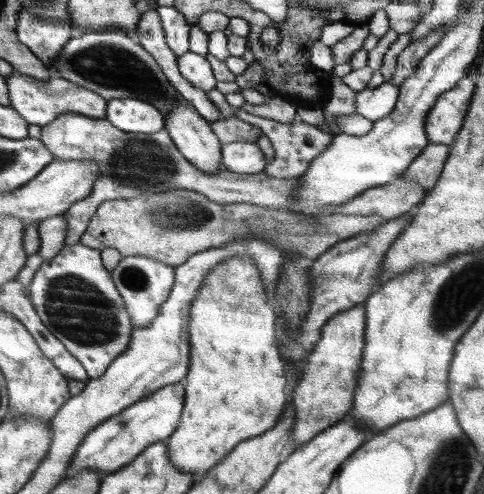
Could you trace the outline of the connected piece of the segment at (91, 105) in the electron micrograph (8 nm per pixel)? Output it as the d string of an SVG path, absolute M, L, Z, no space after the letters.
M16 71L7 77L6 82L11 106L26 119L26 122L30 122L30 125L46 127L62 114L70 114L70 111L74 111L74 114L88 115L90 118L106 117L108 100L78 83L70 82L70 79L52 75L48 81L42 81Z

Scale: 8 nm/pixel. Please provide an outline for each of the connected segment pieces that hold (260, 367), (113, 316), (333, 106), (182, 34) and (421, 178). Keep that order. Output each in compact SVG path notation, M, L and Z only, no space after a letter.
M232 257L228 261L217 264L205 278L199 293L196 295L190 307L189 341L190 341L190 366L188 374L184 378L185 400L181 417L176 430L167 437L167 458L180 472L189 472L197 478L203 476L207 470L216 466L237 444L249 438L260 436L270 430L284 415L286 409L286 378L283 369L284 360L281 357L276 340L276 314L272 307L266 306L270 294L263 287L259 270L250 257Z
M81 242L72 246L64 246L61 253L52 260L42 262L29 284L28 297L41 321L63 343L66 350L81 361L89 378L101 377L109 366L129 348L135 330L120 289L113 281L111 271L106 270L101 260L101 252Z
M332 76L329 80L330 95L328 102L323 104L324 124L318 124L318 129L326 133L331 133L328 128L334 127L334 120L336 117L354 115L356 113L356 95L349 86L346 86L342 79L337 76Z
M160 6L156 9L160 15L161 25L165 32L166 44L176 56L182 56L189 51L189 32L191 24L174 6Z
M429 144L401 174L404 180L420 183L426 192L438 181L444 163L449 155L450 146Z

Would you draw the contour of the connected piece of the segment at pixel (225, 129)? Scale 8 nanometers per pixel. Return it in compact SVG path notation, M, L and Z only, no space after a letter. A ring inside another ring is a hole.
M219 118L211 122L210 126L222 146L232 142L257 143L263 134L256 126L250 123L248 118Z

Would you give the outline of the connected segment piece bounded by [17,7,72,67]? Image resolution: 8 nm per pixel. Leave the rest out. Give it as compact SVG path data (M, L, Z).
M22 7L17 25L18 38L47 67L57 60L61 50L70 41L72 27L57 20L42 20Z

